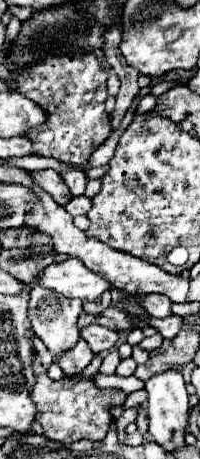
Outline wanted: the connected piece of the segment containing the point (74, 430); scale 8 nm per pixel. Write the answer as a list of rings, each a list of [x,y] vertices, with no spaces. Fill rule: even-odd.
[[[34,355],[34,375],[36,375],[36,385],[34,385],[34,403],[36,403],[36,419],[44,427],[44,435],[52,441],[60,443],[74,443],[80,439],[90,439],[90,441],[100,441],[106,437],[110,423],[112,423],[112,405],[122,405],[126,399],[126,393],[120,389],[100,389],[94,385],[92,379],[86,379],[82,375],[64,375],[60,381],[52,381],[46,375],[46,367],[40,361],[40,355]]]

